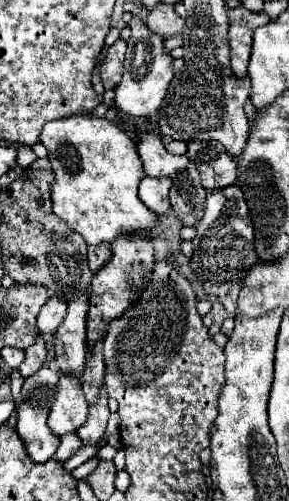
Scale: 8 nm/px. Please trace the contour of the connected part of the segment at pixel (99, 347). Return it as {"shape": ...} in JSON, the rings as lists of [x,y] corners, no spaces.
{"shape":[[[97,341],[93,347],[91,357],[87,359],[87,369],[83,373],[83,393],[87,397],[87,403],[93,405],[101,393],[105,381],[105,361],[103,361],[103,341]]]}

